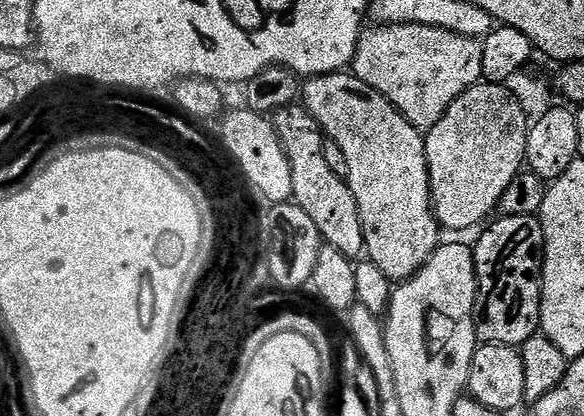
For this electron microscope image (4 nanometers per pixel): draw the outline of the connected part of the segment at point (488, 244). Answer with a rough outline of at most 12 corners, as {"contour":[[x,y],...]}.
{"contour":[[505,215],[474,243],[476,337],[540,331],[544,234]]}

